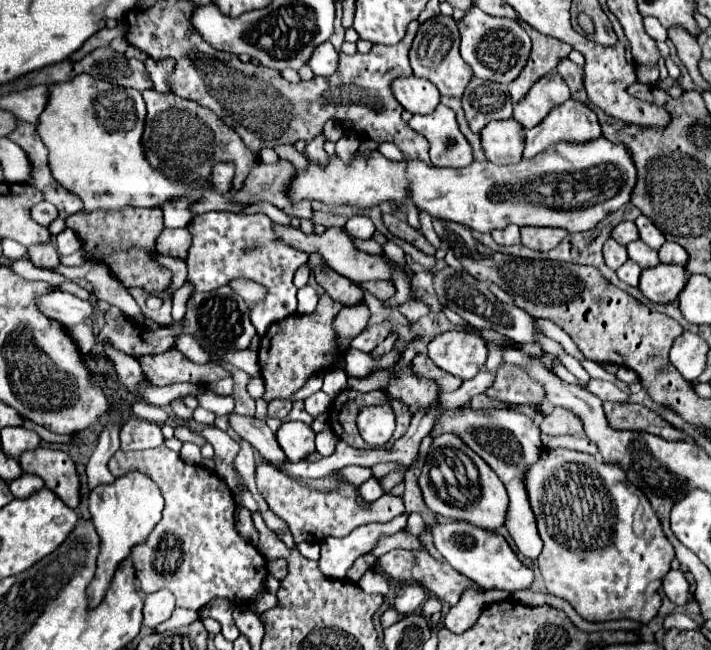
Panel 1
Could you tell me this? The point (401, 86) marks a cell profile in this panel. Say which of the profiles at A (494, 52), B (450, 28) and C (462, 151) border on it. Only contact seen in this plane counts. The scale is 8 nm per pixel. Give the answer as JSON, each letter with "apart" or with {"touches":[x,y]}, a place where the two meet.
{"A":"apart","B":{"touches":[429,81]},"C":{"touches":[426,113]}}

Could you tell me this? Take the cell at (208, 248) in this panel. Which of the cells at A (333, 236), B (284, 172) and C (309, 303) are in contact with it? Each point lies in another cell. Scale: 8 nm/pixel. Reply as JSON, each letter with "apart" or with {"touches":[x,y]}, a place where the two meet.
{"A":{"touches":[287,243]},"B":{"touches":[218,210]},"C":{"touches":[296,301]}}

